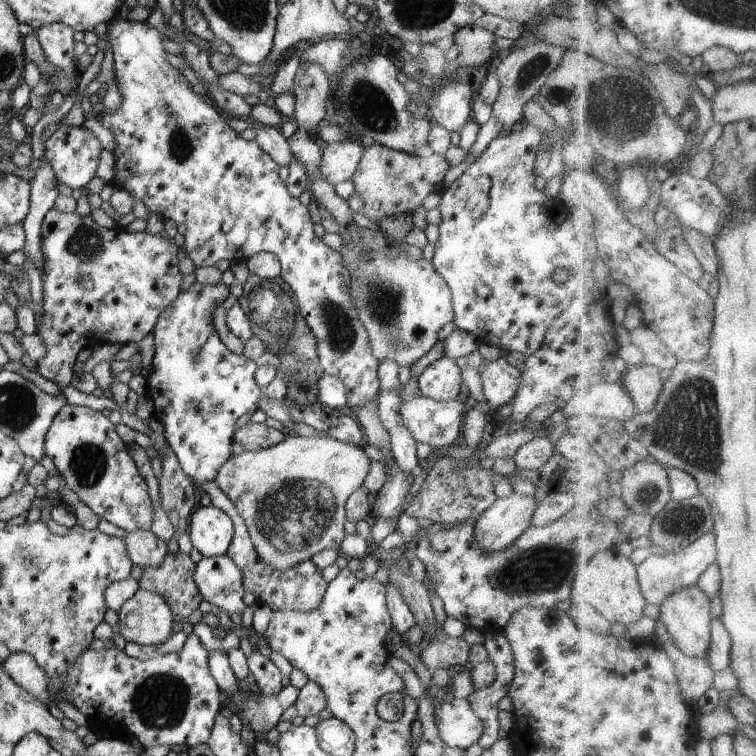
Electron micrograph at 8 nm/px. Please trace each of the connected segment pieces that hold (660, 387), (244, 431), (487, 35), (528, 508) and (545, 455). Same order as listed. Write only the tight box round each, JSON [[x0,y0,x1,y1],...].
[[623,364,667,413],[232,421,286,456],[453,24,496,69],[474,491,538,552],[513,435,555,471]]

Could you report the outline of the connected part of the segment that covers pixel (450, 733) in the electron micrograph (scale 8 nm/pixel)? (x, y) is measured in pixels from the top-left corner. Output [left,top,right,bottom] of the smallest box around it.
[436,697,484,750]

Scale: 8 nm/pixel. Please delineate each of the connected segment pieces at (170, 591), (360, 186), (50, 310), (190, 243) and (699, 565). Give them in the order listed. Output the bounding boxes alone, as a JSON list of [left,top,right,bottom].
[[139,552,203,618],[350,143,450,224],[35,207,185,391],[97,17,380,414],[639,532,719,606]]

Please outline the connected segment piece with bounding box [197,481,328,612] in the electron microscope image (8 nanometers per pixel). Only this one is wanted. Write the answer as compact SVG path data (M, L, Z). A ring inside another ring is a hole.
M206 482L206 484L197 484L205 490L205 494L209 494L211 498L211 505L220 508L228 514L234 523L233 541L227 550L227 555L233 559L238 565L238 568L243 574L243 585L246 592L252 592L255 594L255 598L260 603L266 604L273 611L274 610L298 610L302 612L310 612L314 608L318 608L324 598L328 583L322 578L322 571L314 565L311 560L306 560L302 564L296 564L292 566L290 570L286 572L280 572L280 570L274 570L272 566L266 566L258 552L254 550L252 544L252 538L242 516L239 511L236 510L234 503L220 490L220 487L214 482Z

